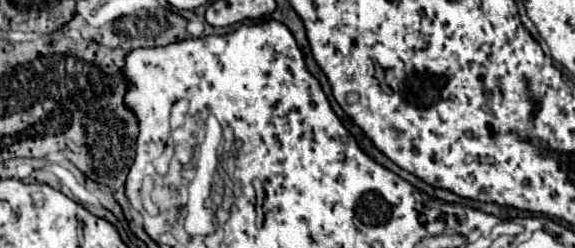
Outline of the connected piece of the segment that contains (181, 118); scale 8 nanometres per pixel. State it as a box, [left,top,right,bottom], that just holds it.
[171,99,189,128]

